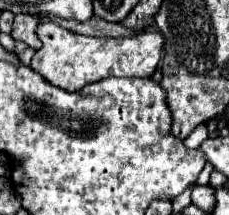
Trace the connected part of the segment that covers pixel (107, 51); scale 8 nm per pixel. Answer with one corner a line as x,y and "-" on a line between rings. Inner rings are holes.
42,21
38,25
38,37
44,43
32,57
30,67
38,71
46,81
66,91
78,91
88,83
100,81
108,75
116,77
152,77
158,69
164,49
164,37
160,31
142,31
134,37
88,37
72,33
58,23

